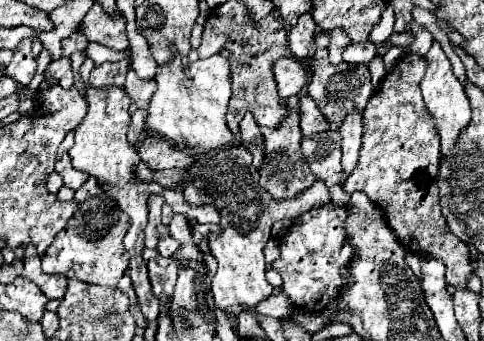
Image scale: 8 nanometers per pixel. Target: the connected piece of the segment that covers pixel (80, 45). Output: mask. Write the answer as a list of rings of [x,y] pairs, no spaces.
[[[75,31],[61,43],[61,49],[65,49],[65,57],[69,57],[73,51],[85,51],[87,43],[87,37],[81,31]]]

